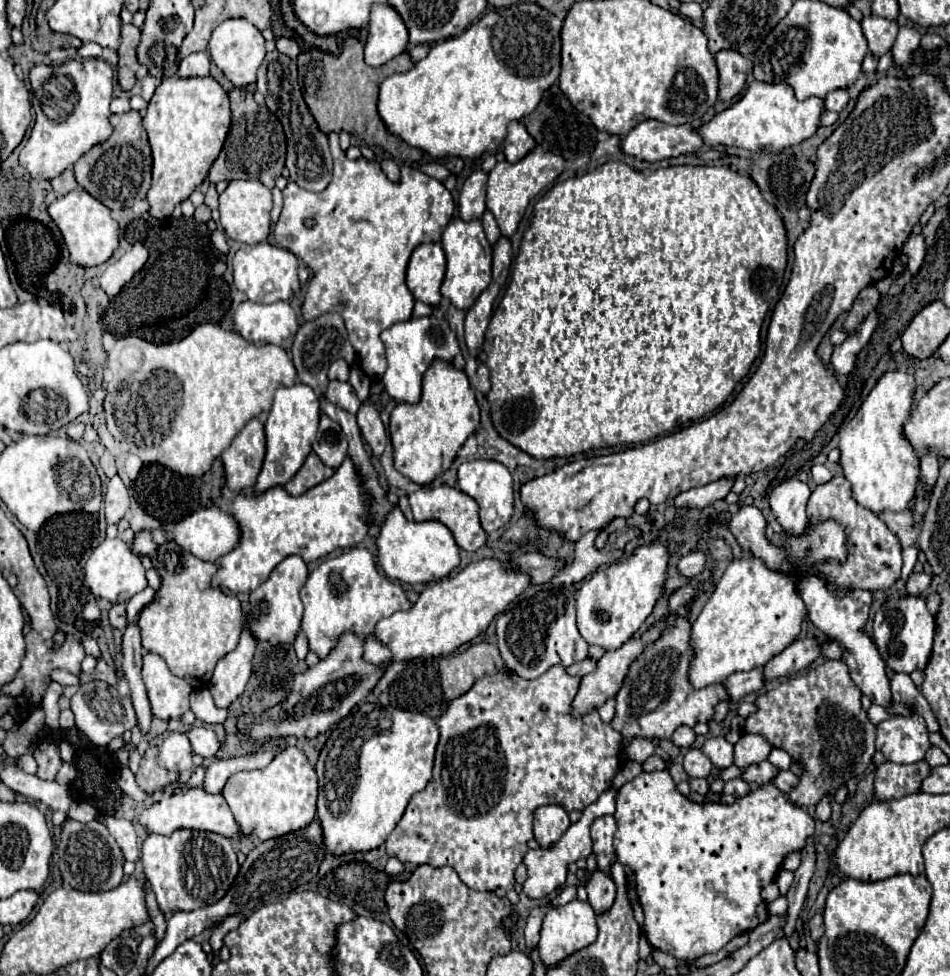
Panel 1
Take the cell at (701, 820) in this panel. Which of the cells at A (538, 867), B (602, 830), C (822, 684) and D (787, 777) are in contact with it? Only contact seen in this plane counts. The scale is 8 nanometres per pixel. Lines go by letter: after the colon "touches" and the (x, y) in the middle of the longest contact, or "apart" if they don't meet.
A: touches (615, 802)
B: touches (614, 835)
C: touches (793, 803)
D: touches (779, 788)

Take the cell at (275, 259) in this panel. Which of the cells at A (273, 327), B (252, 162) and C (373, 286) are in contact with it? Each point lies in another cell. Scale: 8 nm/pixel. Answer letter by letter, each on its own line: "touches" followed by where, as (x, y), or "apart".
A: touches (271, 302)
B: apart
C: touches (287, 249)

